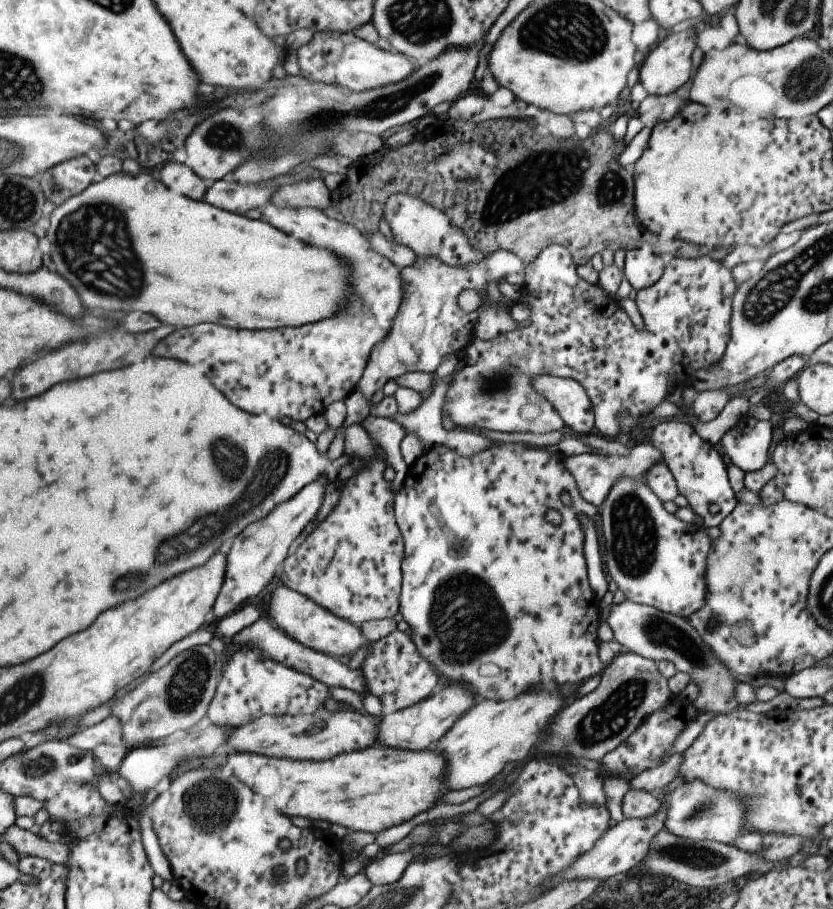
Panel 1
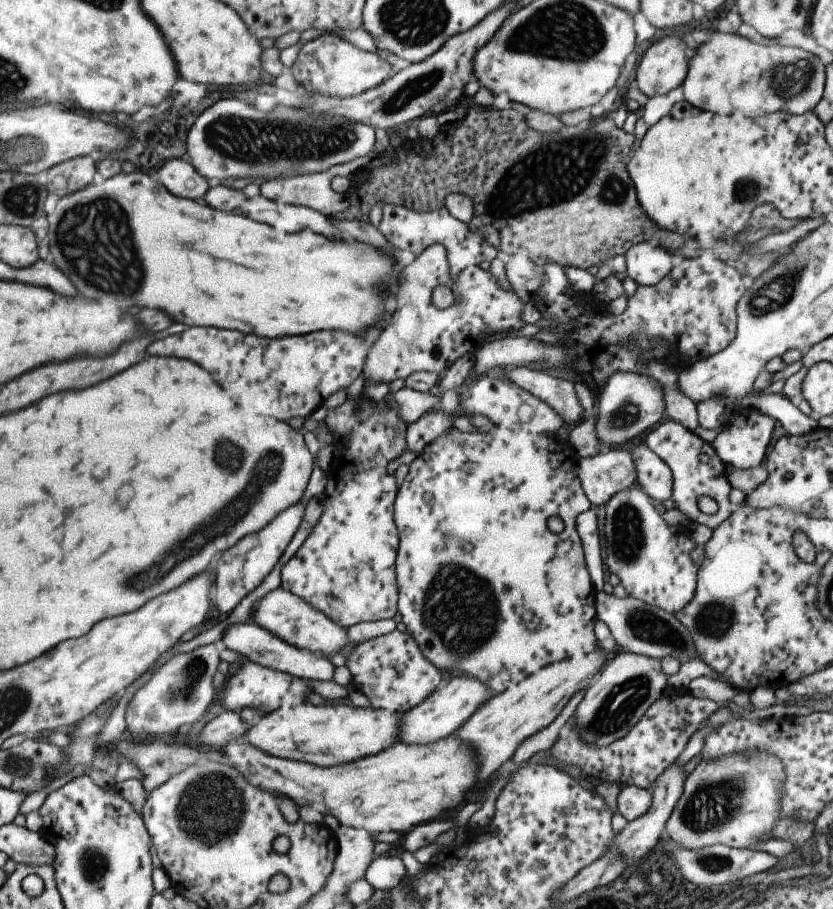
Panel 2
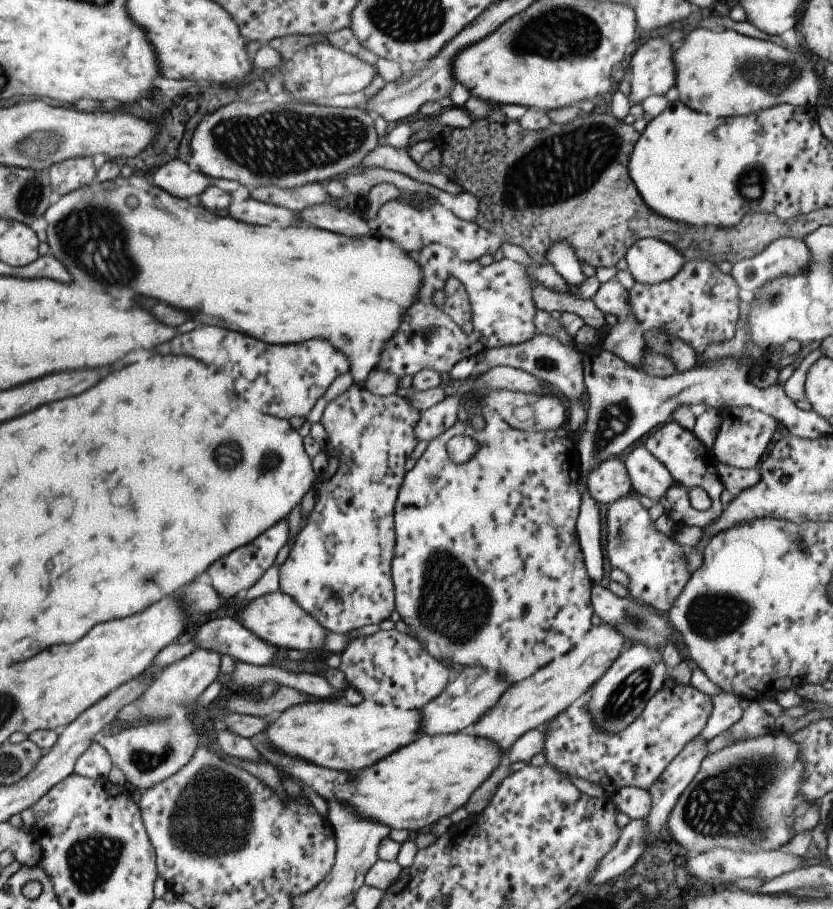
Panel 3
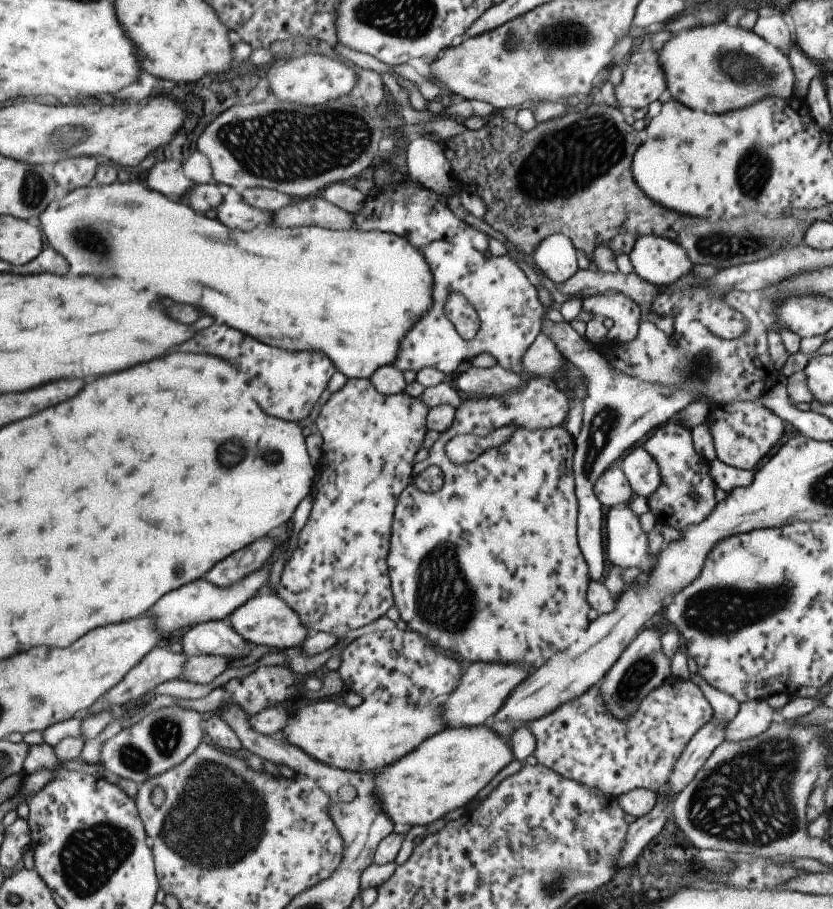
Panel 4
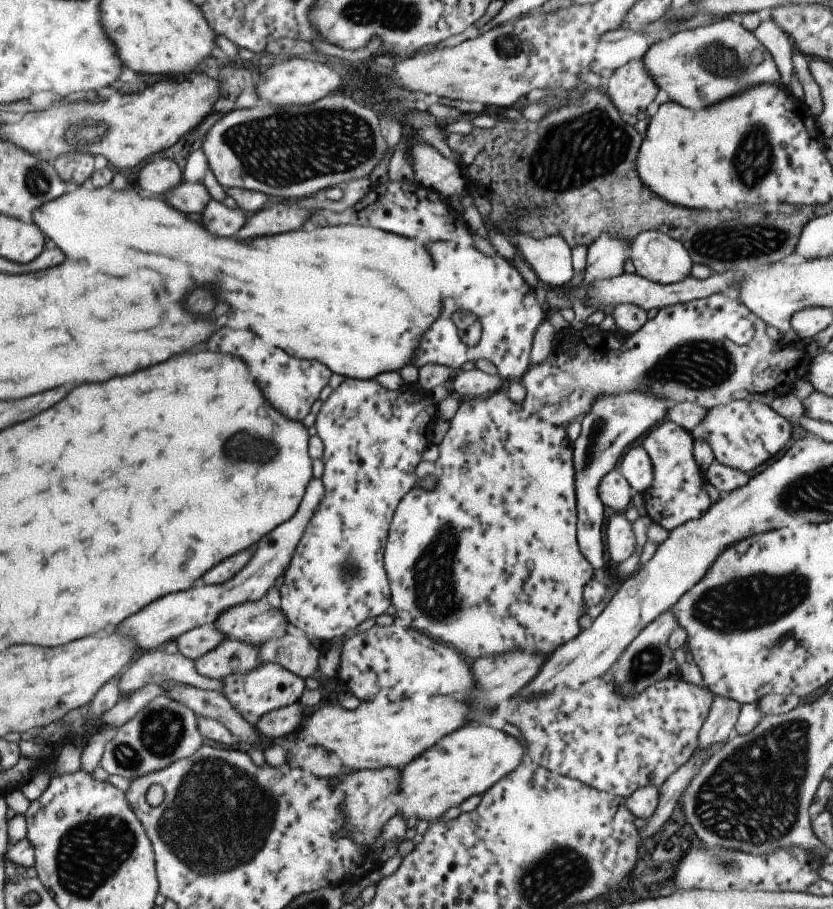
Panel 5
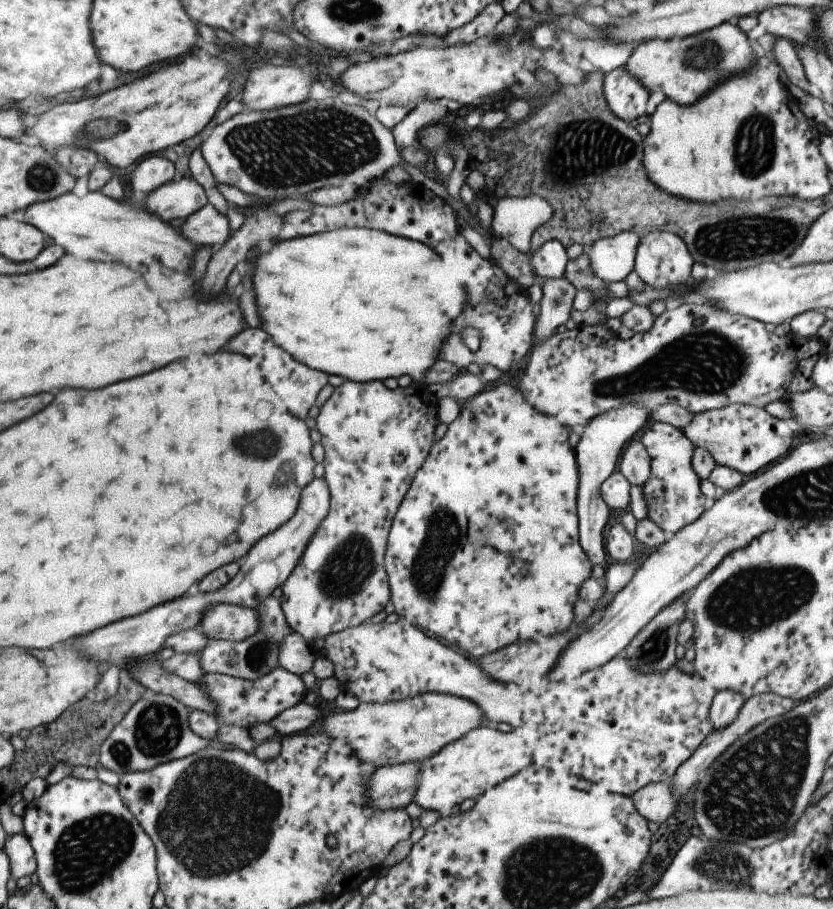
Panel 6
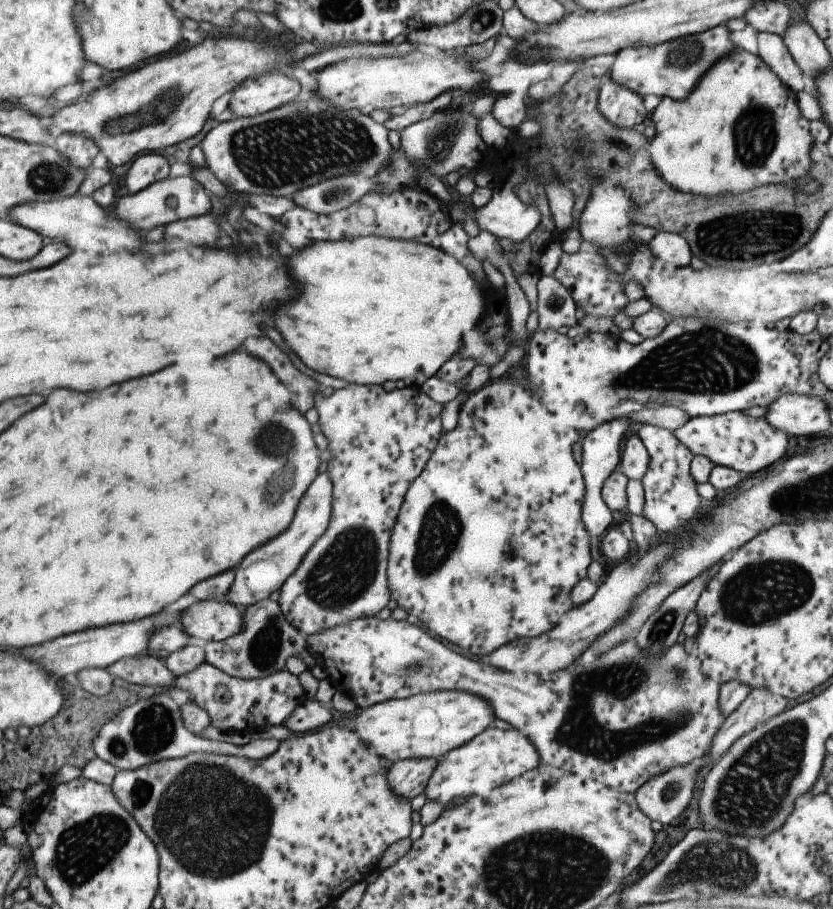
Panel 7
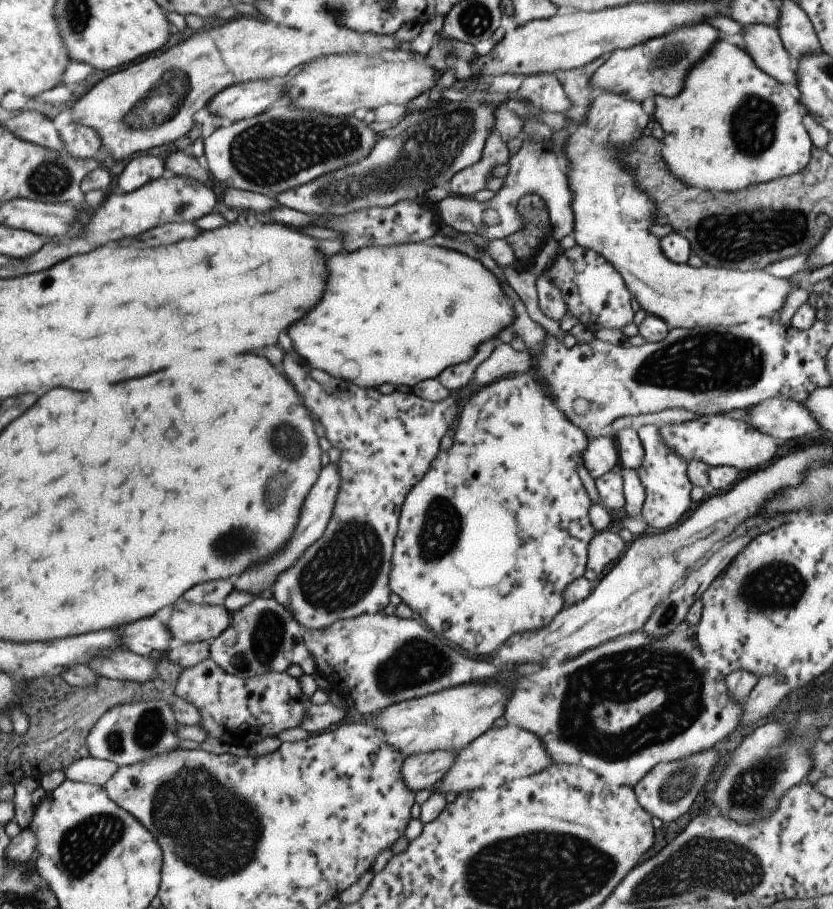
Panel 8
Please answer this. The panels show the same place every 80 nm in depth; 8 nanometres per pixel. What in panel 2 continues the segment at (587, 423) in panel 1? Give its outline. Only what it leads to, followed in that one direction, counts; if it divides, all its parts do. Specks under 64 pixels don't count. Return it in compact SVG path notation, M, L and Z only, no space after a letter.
M507 367L504 375L515 386L526 390L547 404L563 422L577 424L582 418L579 402L573 394L573 383L562 381L543 372L523 367Z

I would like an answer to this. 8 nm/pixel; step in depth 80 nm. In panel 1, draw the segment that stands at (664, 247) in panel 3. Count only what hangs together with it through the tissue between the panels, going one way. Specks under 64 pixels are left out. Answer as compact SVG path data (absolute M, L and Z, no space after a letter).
M645 248L627 251L623 262L623 275L635 291L654 284L663 273L665 259Z

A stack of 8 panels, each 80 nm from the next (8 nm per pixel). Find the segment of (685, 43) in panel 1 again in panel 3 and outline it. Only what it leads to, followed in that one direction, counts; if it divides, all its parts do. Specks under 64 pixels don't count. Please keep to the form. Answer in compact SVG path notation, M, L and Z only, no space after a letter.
M650 38L628 55L627 70L631 74L628 98L629 104L640 103L651 95L664 95L676 82L676 71L672 61L673 45L664 43L663 38Z

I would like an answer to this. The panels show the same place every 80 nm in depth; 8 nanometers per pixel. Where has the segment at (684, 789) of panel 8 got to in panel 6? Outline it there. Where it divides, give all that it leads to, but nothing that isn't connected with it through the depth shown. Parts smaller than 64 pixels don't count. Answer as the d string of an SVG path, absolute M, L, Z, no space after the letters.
M672 780L649 783L631 796L635 810L648 821L661 825L676 812L679 800L674 797Z

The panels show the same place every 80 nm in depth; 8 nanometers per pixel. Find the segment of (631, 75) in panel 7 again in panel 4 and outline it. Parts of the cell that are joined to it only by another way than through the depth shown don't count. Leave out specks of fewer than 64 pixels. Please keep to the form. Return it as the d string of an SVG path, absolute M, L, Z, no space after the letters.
M725 21L697 25L674 33L656 49L669 94L691 110L721 114L769 95L784 99L794 96L789 58L752 30L738 25L729 26Z

